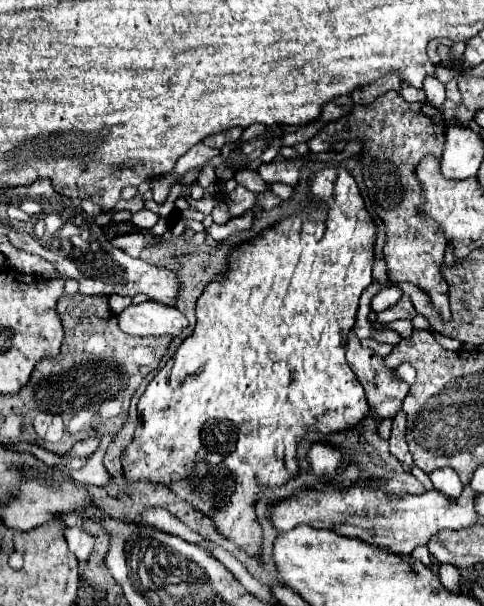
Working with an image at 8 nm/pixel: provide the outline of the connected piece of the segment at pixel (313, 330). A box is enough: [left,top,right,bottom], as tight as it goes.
[122,167,376,555]

